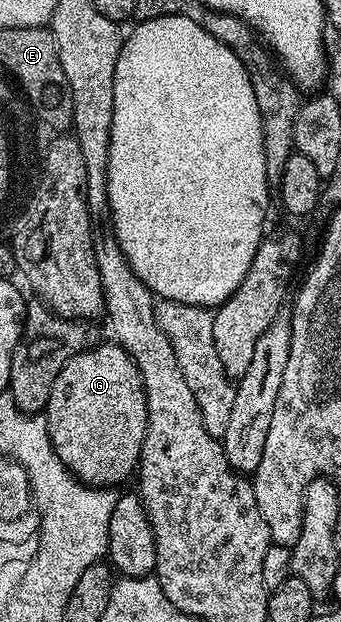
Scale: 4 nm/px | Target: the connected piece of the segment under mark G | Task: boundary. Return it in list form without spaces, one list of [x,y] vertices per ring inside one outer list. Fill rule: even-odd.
[[[109,342],[87,347],[60,369],[52,381],[44,418],[50,444],[65,467],[89,487],[114,489],[138,470],[148,405],[136,361],[117,342]]]

